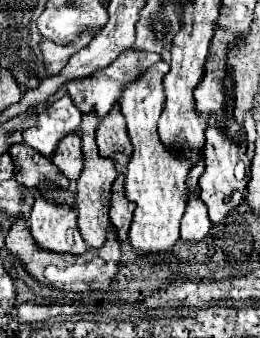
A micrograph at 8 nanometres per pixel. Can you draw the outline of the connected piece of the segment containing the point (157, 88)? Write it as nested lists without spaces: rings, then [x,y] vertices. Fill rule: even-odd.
[[[167,57],[165,61],[153,65],[137,81],[129,83],[123,91],[123,101],[121,101],[121,113],[127,121],[127,131],[135,149],[127,165],[125,195],[137,205],[133,225],[129,229],[129,243],[137,253],[137,261],[157,257],[157,255],[175,255],[175,245],[179,241],[179,223],[181,223],[181,241],[185,243],[203,241],[211,229],[207,207],[199,197],[199,177],[203,175],[203,163],[199,161],[191,169],[189,161],[177,159],[173,151],[165,149],[157,133],[157,121],[165,107],[165,93],[163,93],[165,73],[169,73]]]

